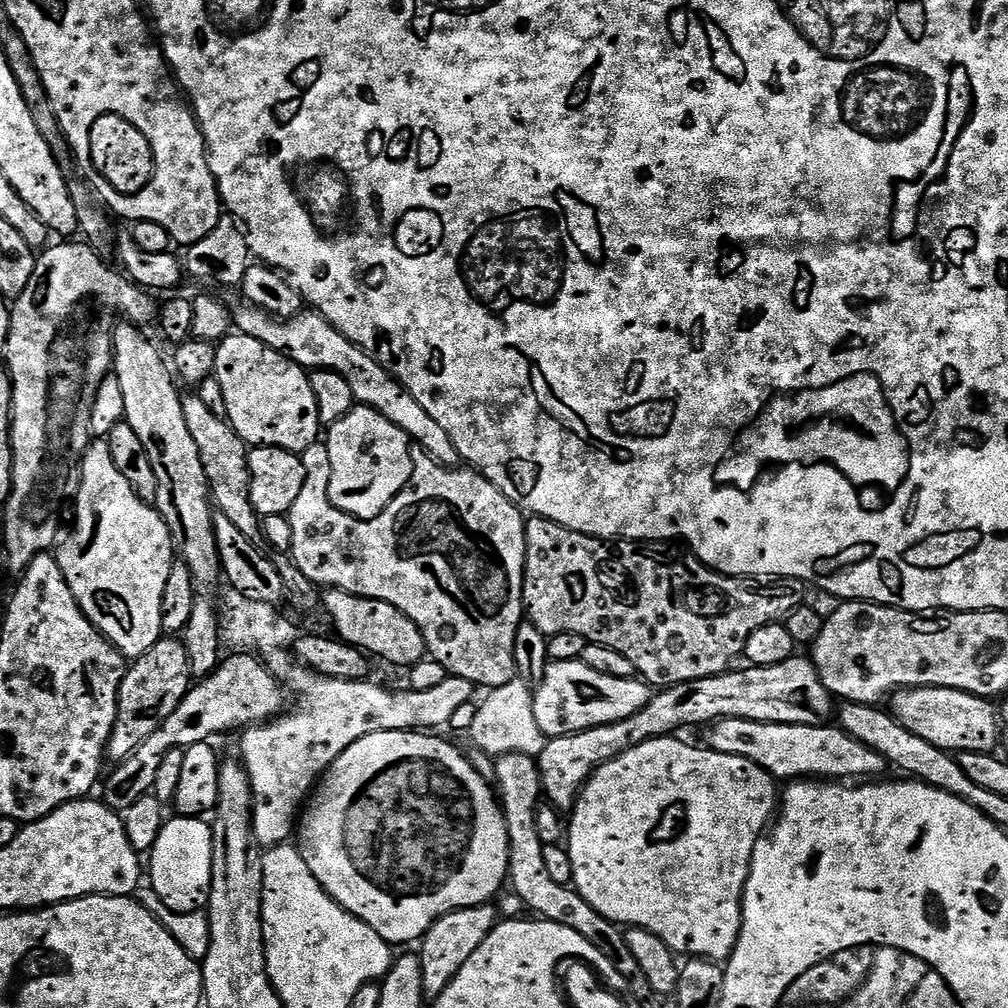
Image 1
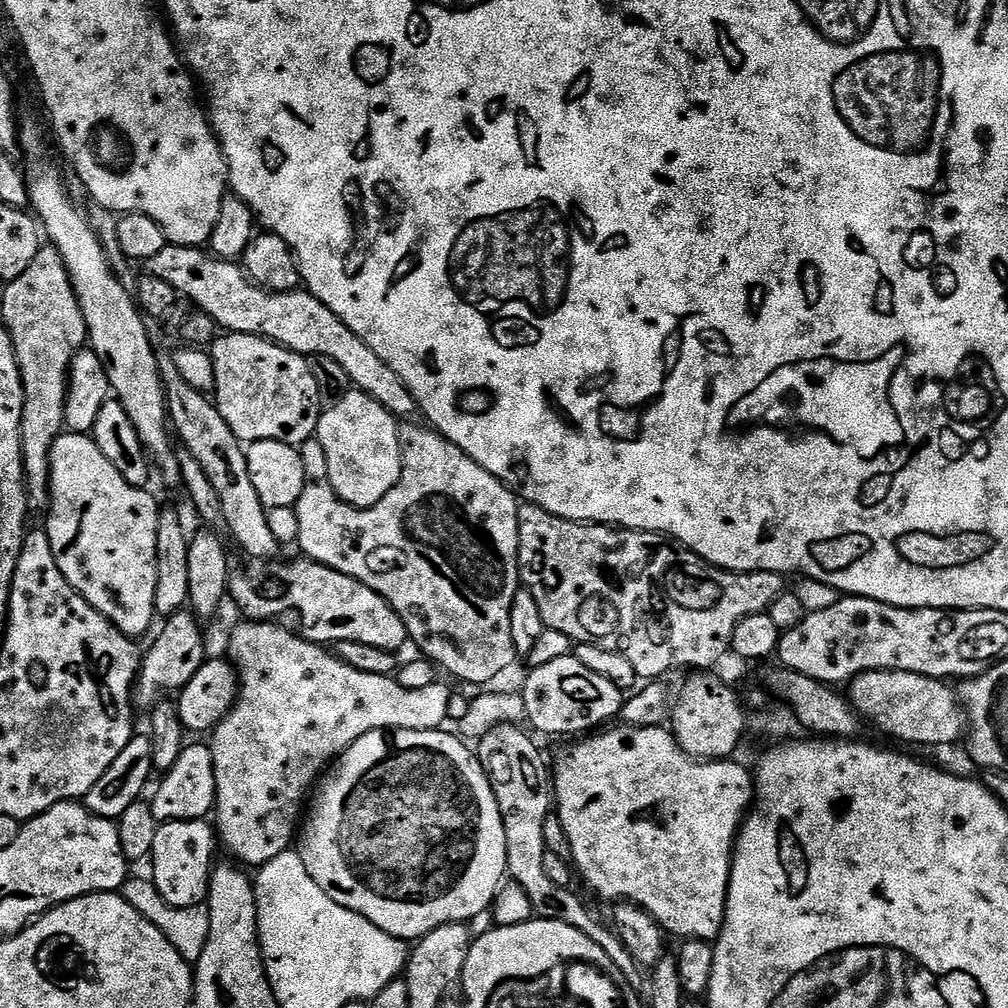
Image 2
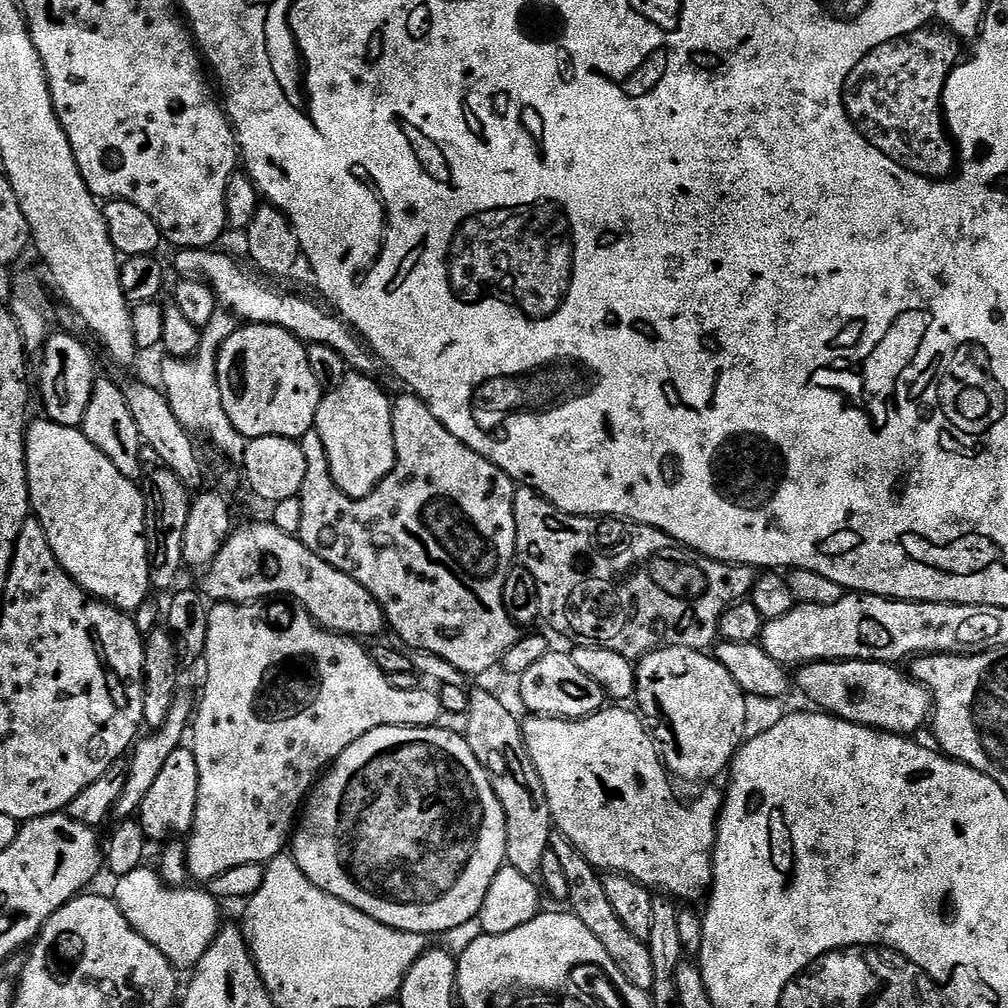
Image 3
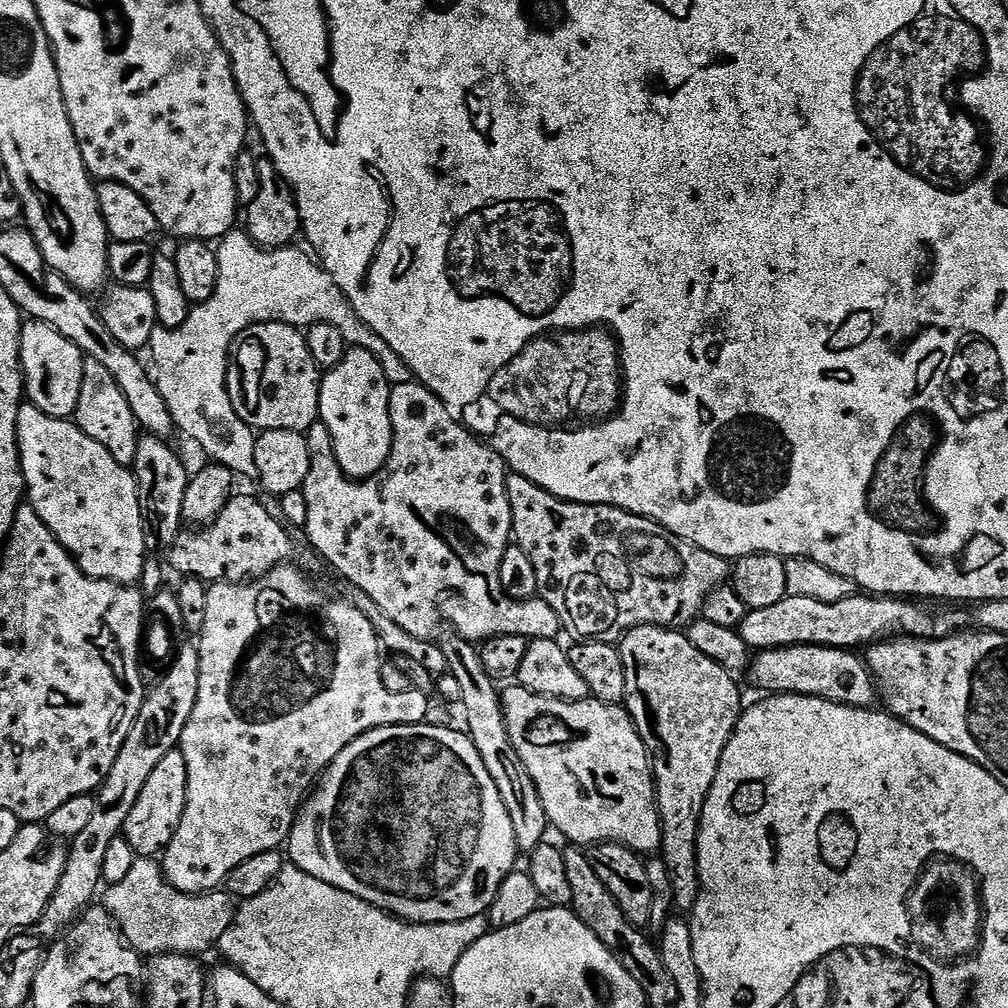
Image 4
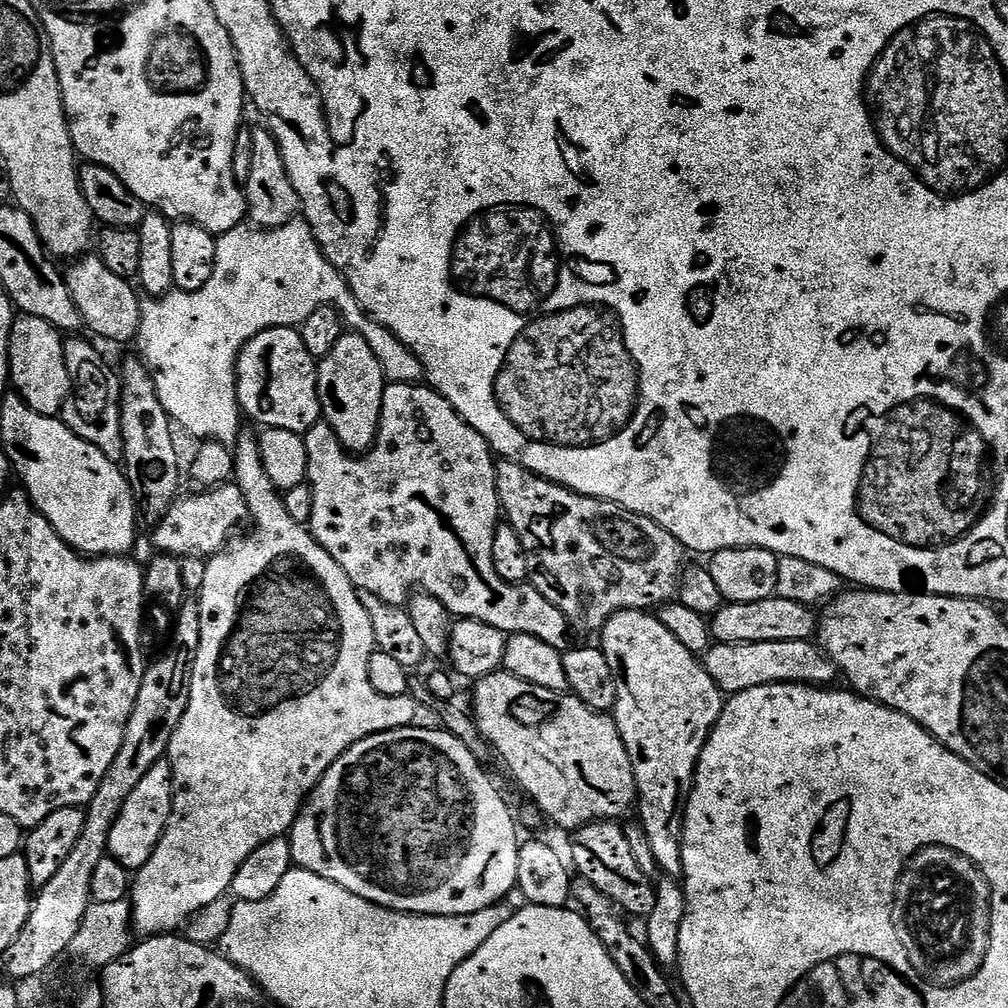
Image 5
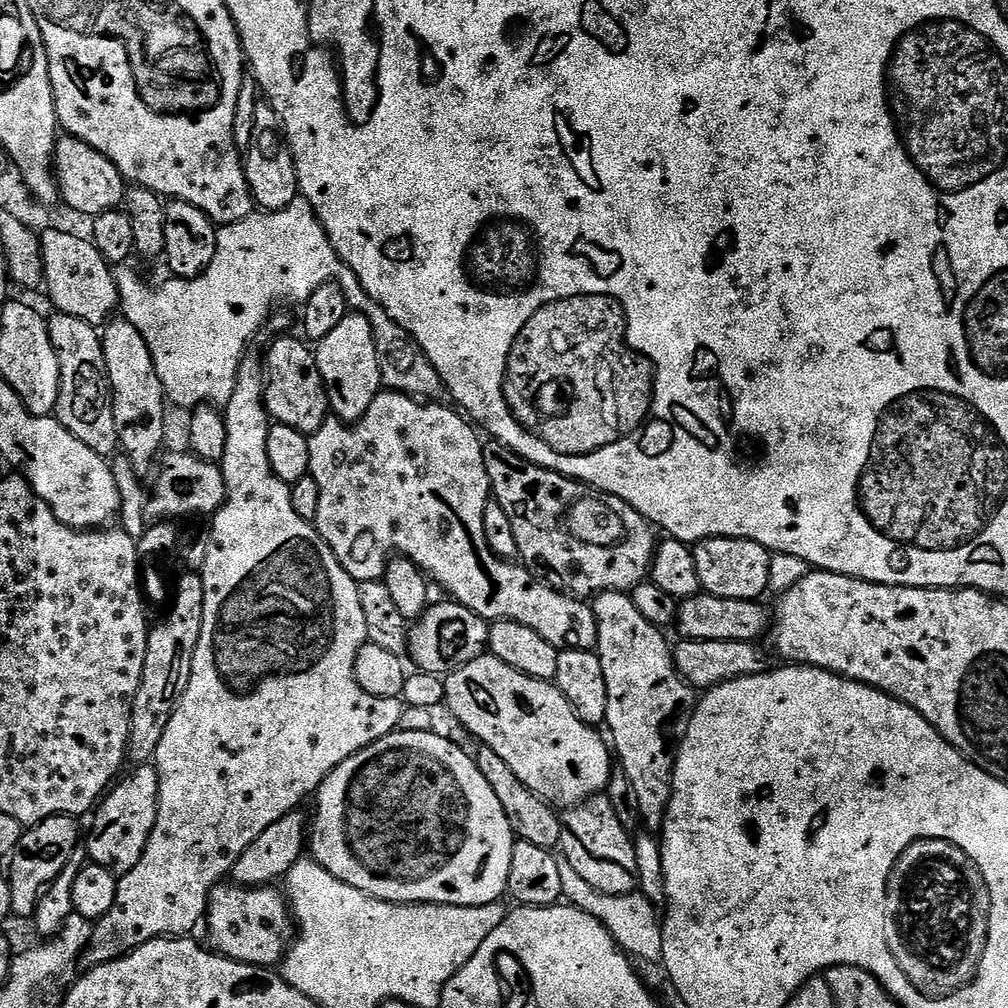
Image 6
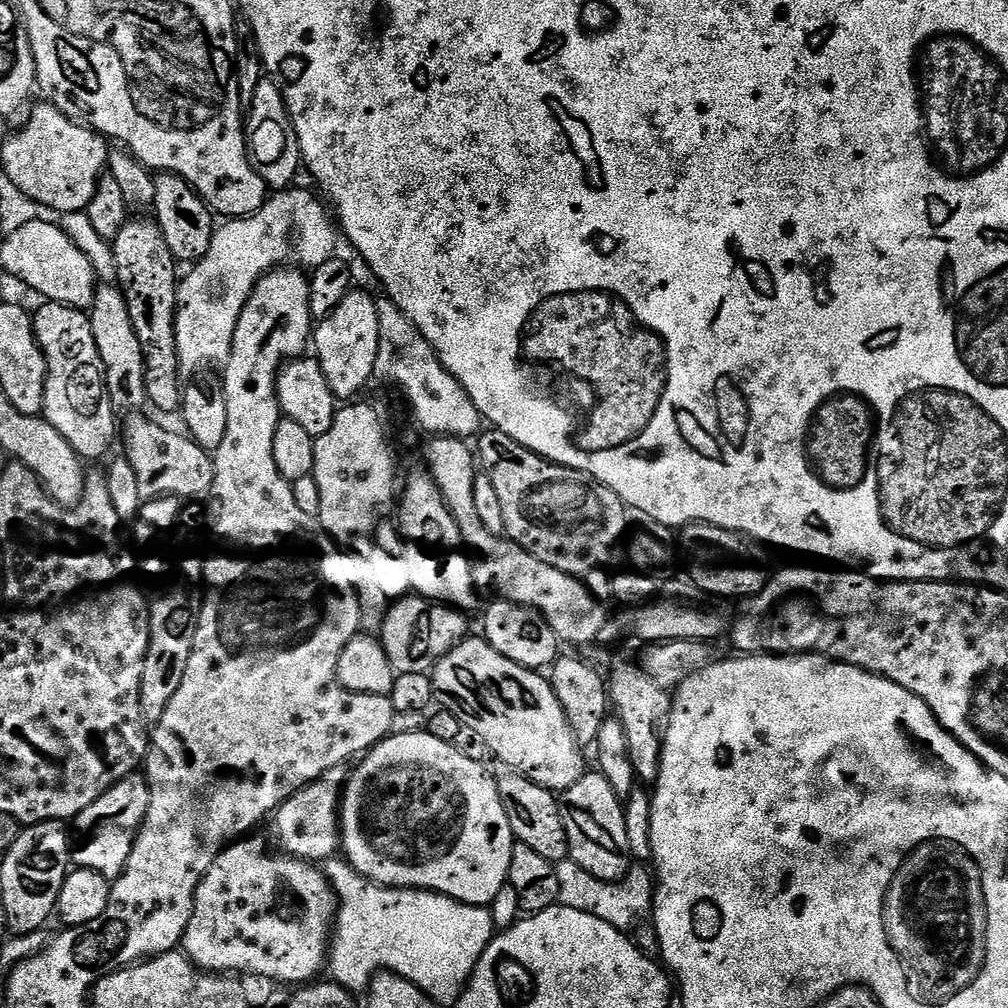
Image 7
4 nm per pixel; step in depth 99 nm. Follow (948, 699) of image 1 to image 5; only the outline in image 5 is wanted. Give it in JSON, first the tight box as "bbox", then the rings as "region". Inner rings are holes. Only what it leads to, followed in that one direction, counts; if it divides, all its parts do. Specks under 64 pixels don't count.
{"bbox":[702,640,838,694],"region":[[[799,640],[798,642],[734,642],[733,644],[721,644],[716,642],[713,643],[712,647],[709,648],[707,652],[703,653],[702,663],[706,671],[709,672],[710,677],[712,677],[724,694],[735,694],[742,690],[754,690],[754,686],[770,686],[771,684],[810,684],[813,686],[828,686],[833,683],[831,680],[834,678],[837,679],[838,676],[836,663],[825,654],[819,643],[813,642],[812,640]]]}

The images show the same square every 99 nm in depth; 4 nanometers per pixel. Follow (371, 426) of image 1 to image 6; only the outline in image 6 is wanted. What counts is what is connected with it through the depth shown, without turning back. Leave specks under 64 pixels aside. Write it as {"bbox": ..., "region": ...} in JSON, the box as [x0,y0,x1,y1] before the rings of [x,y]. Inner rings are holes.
{"bbox":[314,310,382,422],"region":[[[355,310],[349,311],[332,333],[318,341],[314,351],[318,370],[324,379],[324,392],[328,396],[331,415],[345,422],[361,420],[366,410],[370,410],[370,402],[374,402],[382,390],[380,355],[368,319]]]}

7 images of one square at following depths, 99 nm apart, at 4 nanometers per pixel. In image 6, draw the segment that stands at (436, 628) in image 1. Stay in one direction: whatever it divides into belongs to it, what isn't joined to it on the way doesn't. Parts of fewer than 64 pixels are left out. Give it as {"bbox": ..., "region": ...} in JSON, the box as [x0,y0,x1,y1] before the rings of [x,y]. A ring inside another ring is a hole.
{"bbox":[308,390,598,650],"region":[[[381,390],[374,398],[374,402],[370,402],[370,410],[366,410],[366,414],[361,420],[345,422],[339,420],[337,416],[329,415],[328,419],[322,422],[322,426],[318,426],[318,430],[308,436],[308,449],[310,450],[308,470],[314,478],[314,482],[318,482],[318,514],[314,521],[318,534],[330,546],[334,558],[338,558],[338,562],[346,570],[346,574],[350,574],[357,582],[363,580],[383,581],[389,561],[392,560],[394,554],[399,554],[401,557],[408,557],[409,560],[412,560],[433,581],[436,579],[452,595],[449,597],[455,603],[466,606],[484,620],[489,622],[513,620],[522,626],[530,626],[530,630],[534,630],[534,634],[546,638],[546,642],[550,642],[550,646],[554,646],[557,650],[565,648],[595,649],[598,626],[591,603],[570,596],[566,592],[560,592],[557,588],[551,588],[549,584],[545,584],[540,577],[533,576],[527,568],[519,563],[501,560],[494,554],[494,550],[490,550],[490,546],[486,542],[486,526],[482,526],[484,508],[489,504],[492,496],[490,474],[486,474],[486,462],[484,461],[485,441],[480,440],[481,433],[455,407],[447,408],[444,404],[436,403],[440,402],[425,402],[423,399],[407,396],[405,392]]]}

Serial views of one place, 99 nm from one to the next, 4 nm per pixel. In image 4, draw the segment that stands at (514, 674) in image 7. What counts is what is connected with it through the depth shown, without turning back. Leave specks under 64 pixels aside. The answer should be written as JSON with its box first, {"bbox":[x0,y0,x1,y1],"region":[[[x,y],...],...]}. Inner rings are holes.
{"bbox":[502,686,660,854],"region":[[[508,686],[502,692],[502,703],[506,730],[513,750],[517,752],[526,774],[534,780],[538,790],[538,798],[542,798],[542,810],[546,810],[546,818],[553,829],[576,846],[591,846],[594,844],[621,844],[637,854],[656,854],[660,850],[660,812],[656,809],[656,786],[652,779],[652,761],[642,738],[631,720],[627,709],[620,704],[604,704],[601,700],[559,700],[542,694],[534,694],[519,686]]]}

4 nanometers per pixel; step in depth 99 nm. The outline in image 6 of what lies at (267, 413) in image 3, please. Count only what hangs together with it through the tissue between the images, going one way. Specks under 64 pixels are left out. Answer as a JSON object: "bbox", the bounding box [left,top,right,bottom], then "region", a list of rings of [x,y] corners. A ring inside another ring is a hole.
{"bbox":[262,336,330,434],"region":[[[284,336],[269,346],[268,357],[265,355],[262,363],[266,373],[264,405],[268,407],[269,417],[277,424],[285,424],[305,434],[316,432],[318,426],[322,426],[322,422],[328,419],[330,409],[328,396],[324,392],[324,379],[318,370],[315,351],[303,339],[295,340],[292,336]]]}

